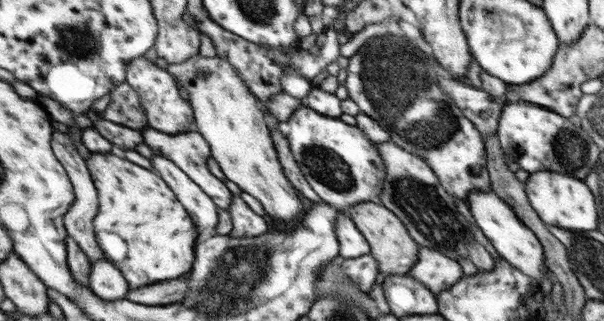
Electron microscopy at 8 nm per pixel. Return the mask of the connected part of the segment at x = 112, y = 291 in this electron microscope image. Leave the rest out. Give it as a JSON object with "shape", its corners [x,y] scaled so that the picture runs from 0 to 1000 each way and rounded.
{"shape":[[[175,801],[151,822],[149,900],[171,935],[207,931],[217,897],[204,847]]]}

